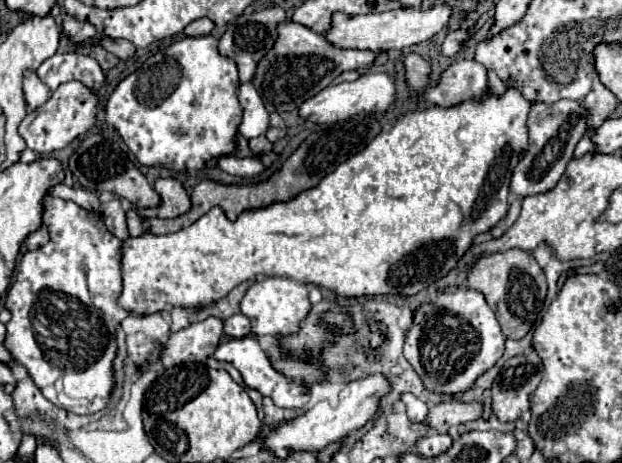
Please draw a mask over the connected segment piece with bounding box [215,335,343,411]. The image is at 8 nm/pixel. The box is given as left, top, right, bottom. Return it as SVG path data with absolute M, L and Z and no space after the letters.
M247 335L247 337L241 337L241 339L227 339L225 343L221 343L217 347L215 359L231 363L241 373L241 377L243 377L243 381L245 381L247 387L257 389L263 397L271 397L273 403L277 407L283 407L283 409L301 409L303 411L303 409L310 409L322 400L335 401L338 397L337 393L343 389L343 385L340 383L319 384L314 385L311 389L303 389L301 385L297 385L295 381L283 377L281 373L277 373L271 367L265 351L261 349L261 345L257 343L257 339L253 335Z

